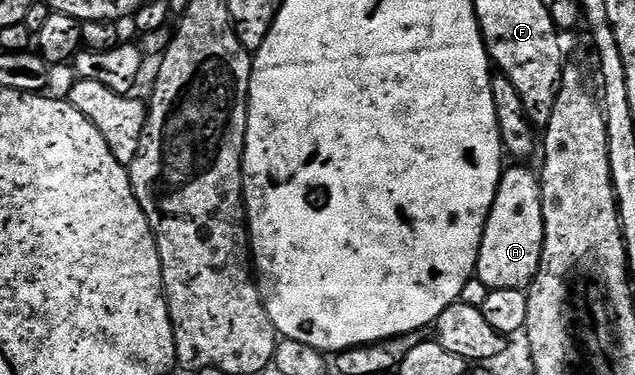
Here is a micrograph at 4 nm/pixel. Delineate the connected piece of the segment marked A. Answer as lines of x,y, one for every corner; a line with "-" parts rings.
505,168
500,175
498,191
486,219
478,263
474,277
489,291
494,289
523,289
534,279
542,259
542,195
540,179
528,169

